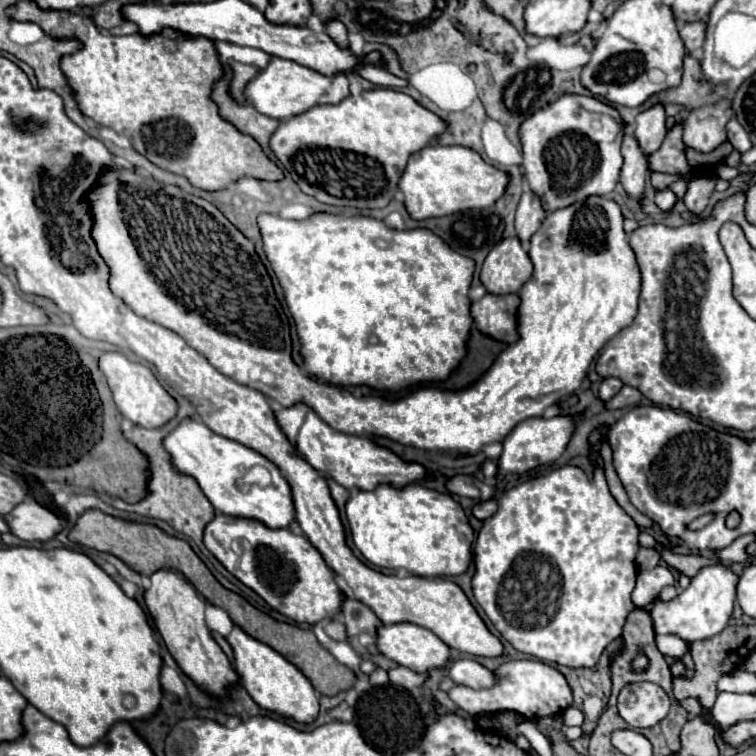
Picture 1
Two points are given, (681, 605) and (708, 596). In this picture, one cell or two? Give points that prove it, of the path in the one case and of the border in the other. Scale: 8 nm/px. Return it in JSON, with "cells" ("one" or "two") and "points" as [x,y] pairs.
{"cells":"one","points":[[681,609],[700,603]]}

